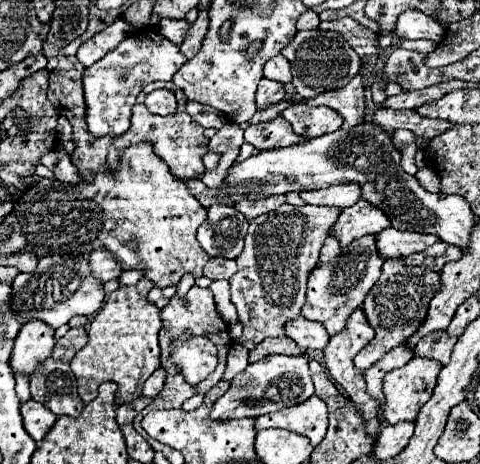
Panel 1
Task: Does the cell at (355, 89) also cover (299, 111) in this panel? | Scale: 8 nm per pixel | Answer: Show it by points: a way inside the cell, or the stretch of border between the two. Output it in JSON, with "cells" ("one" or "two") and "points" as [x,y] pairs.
{"cells":"two","points":[[305,100],[309,105],[327,106],[328,108],[332,108],[334,112],[337,112],[343,118],[343,124],[341,129]]}

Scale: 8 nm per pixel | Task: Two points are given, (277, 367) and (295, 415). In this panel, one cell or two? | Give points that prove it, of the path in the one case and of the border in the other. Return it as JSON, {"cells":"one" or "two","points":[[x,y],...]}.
{"cells":"two","points":[[254,419],[264,414],[290,408],[290,406],[297,406],[315,395]]}

